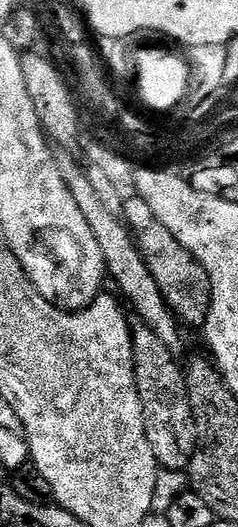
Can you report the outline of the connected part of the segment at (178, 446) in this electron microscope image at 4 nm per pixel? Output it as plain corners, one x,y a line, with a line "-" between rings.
133,321
131,327
136,383
144,405
146,440
150,440
150,448
163,469
187,471
188,461
196,451
196,421
190,408
181,363
176,363
177,355
158,340
144,321

